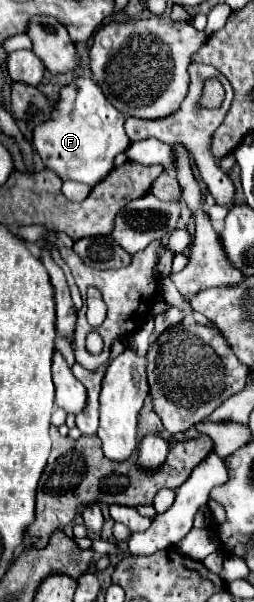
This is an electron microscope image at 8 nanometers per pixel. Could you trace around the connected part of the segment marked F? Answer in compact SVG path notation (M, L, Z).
M78 77L62 87L60 97L62 117L34 129L36 151L45 167L54 171L62 181L80 181L94 187L114 169L114 157L130 145L124 131L124 115L106 101L100 87L86 77Z

